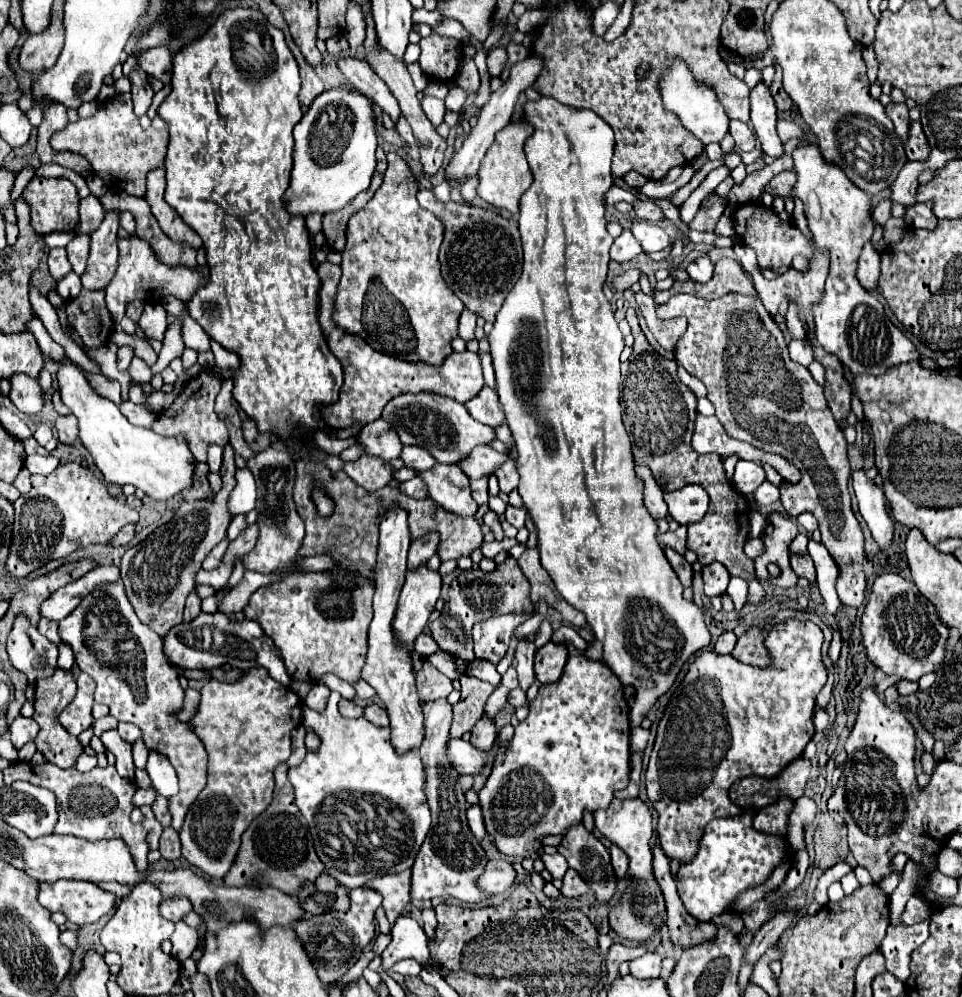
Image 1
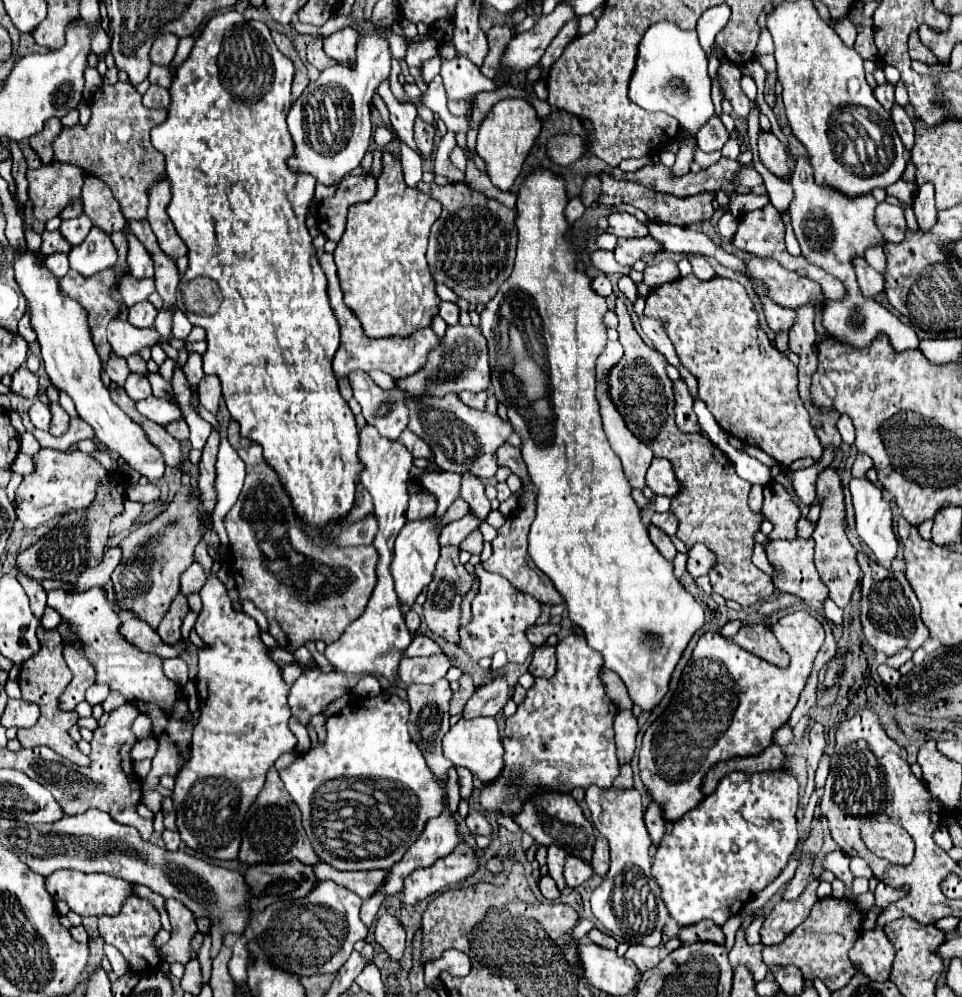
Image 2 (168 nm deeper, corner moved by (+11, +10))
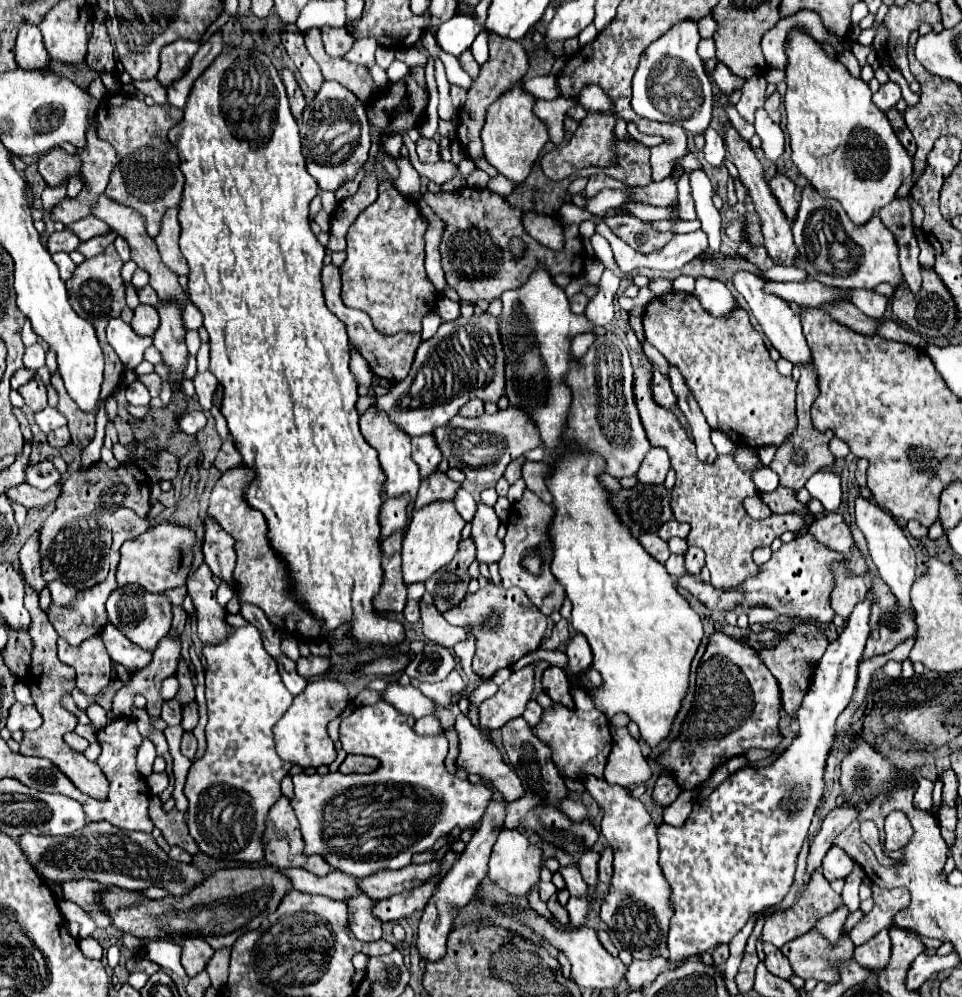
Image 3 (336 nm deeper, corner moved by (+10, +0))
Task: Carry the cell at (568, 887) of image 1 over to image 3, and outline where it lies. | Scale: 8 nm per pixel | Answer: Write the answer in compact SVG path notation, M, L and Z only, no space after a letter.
M589 850L577 862L577 868L579 868L585 884L589 884L589 888L595 888L595 884L597 884L597 860L599 860L599 854Z

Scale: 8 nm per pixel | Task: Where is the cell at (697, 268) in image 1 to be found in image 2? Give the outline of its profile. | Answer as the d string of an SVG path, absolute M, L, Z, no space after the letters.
M690 256L690 264L694 268L694 276L700 278L700 280L704 280L704 282L708 282L708 280L712 280L716 276L714 268L706 262L704 256Z

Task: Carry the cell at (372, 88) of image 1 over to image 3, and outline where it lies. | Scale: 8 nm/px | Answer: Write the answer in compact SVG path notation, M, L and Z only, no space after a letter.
M323 26L323 44L325 44L325 52L331 58L343 58L351 46L355 44L355 38L345 30L345 28L331 28L331 26Z

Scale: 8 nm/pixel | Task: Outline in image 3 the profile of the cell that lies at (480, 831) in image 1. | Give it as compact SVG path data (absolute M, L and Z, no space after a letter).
M501 828L489 860L489 878L509 894L523 896L539 880L541 850L531 846L523 832Z

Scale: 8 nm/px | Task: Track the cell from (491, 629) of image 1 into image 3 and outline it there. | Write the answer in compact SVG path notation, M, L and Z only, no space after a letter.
M487 584L479 588L475 594L467 594L457 608L451 608L443 614L449 624L471 624L473 634L477 638L477 650L473 658L473 672L483 678L491 678L495 670L509 668L523 656L535 652L541 646L547 616L543 616L531 600L527 600L521 588L503 588L495 584Z

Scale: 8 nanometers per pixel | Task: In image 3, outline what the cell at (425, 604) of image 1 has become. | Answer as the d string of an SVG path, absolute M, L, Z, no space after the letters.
M433 502L421 510L413 510L411 526L403 538L403 580L405 586L415 582L427 582L437 570L441 570L457 552L461 530L465 520L455 512L451 502Z

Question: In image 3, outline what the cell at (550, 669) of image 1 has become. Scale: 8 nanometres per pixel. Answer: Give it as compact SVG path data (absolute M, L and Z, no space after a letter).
M549 666L545 672L543 672L543 692L553 700L553 702L559 702L563 706L569 706L573 708L573 700L571 700L571 694L569 694L569 680L565 676L565 672L557 666Z

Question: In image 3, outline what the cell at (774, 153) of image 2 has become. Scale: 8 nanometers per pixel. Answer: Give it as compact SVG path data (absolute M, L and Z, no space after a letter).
M775 172L775 176L769 180L769 186L771 186L771 192L775 194L775 198L779 200L781 210L785 212L785 216L789 220L793 220L795 212L799 208L799 202L795 198L797 186L793 184L793 180L789 176L785 176L783 172Z

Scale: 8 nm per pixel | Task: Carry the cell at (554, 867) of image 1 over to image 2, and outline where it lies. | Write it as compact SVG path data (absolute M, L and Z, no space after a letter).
M550 846L550 848L548 848L548 872L550 872L550 876L556 880L556 884L558 884L560 890L566 888L566 880L562 878L564 862L566 862L564 850L558 848L558 846Z

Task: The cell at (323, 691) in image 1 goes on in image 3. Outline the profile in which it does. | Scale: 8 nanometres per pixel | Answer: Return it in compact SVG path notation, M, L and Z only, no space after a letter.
M317 680L307 684L307 688L293 698L293 704L289 706L287 714L275 724L275 746L281 758L299 764L303 768L319 768L329 766L337 752L333 746L333 740L327 736L327 724L337 718L349 704L349 694L345 684L331 682L331 680Z

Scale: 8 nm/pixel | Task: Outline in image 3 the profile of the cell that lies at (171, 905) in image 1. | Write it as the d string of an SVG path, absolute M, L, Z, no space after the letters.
M185 936L181 938L179 946L181 946L181 964L189 978L205 970L205 962L211 958L213 948L209 948L209 944L203 938Z

